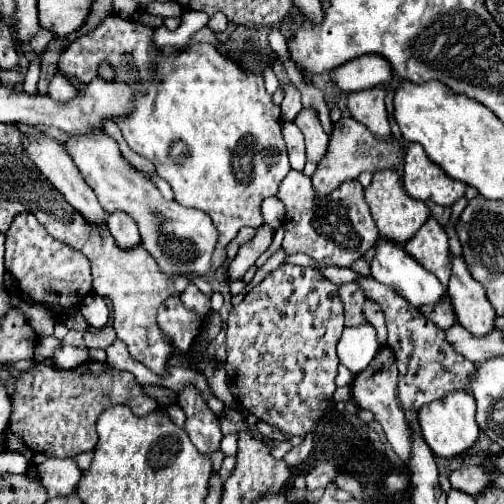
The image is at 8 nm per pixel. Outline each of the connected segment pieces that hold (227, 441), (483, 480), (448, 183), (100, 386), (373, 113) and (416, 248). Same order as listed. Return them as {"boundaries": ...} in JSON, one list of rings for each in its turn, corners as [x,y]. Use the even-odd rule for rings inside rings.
{"boundaries":[[[[230,433],[222,439],[222,451],[224,451],[224,455],[236,455],[238,453],[238,433]]],[[[468,465],[468,467],[454,469],[448,479],[450,479],[452,489],[458,489],[462,493],[476,497],[480,491],[484,491],[490,485],[490,477],[492,477],[490,469]]],[[[408,143],[404,155],[402,183],[412,199],[434,201],[444,207],[456,203],[466,189],[464,183],[450,179],[438,165],[434,165],[426,157],[420,143]]],[[[86,361],[68,371],[56,365],[36,363],[28,371],[22,371],[16,379],[12,403],[12,421],[4,433],[4,449],[12,453],[22,451],[32,459],[28,465],[40,465],[38,461],[44,461],[46,457],[64,459],[92,451],[98,441],[94,423],[98,415],[112,405],[128,405],[139,417],[152,413],[158,407],[154,399],[142,393],[132,373],[118,371],[100,361]]],[[[380,87],[346,95],[348,109],[350,109],[352,117],[358,123],[362,123],[364,127],[368,127],[368,131],[372,135],[376,135],[380,141],[392,137],[388,113],[386,113],[386,105],[384,105],[384,95],[386,93]]],[[[428,219],[424,227],[406,243],[404,251],[414,257],[424,269],[434,273],[442,285],[450,279],[450,257],[448,257],[448,237],[436,219]]]]}

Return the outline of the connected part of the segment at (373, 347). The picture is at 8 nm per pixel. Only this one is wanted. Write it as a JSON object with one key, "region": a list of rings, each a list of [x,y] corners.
{"region":[[[362,323],[358,327],[344,329],[338,343],[338,357],[340,363],[346,365],[356,377],[370,365],[370,361],[382,347],[384,345],[378,341],[376,329],[370,323]]]}

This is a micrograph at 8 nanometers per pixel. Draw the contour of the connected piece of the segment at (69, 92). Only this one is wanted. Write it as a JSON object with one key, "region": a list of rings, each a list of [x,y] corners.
{"region":[[[50,81],[48,95],[54,101],[70,101],[78,91],[68,83],[68,81]]]}

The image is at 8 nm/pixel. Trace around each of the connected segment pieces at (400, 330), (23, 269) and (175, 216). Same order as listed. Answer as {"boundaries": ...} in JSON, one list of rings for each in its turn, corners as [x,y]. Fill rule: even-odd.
{"boundaries":[[[[360,277],[360,281],[356,283],[360,291],[366,295],[366,299],[376,301],[386,315],[388,347],[394,353],[400,369],[398,399],[402,403],[402,409],[418,411],[422,405],[438,401],[450,391],[470,389],[470,375],[474,373],[474,363],[458,355],[452,349],[452,345],[448,345],[442,329],[432,325],[432,321],[428,321],[416,307],[412,307],[408,301],[396,295],[396,291],[388,289],[386,285],[380,285],[376,279]]],[[[32,213],[16,215],[6,233],[6,271],[16,279],[26,299],[48,305],[54,315],[68,313],[72,307],[80,305],[86,293],[92,293],[90,263],[86,257],[50,237]]],[[[92,133],[88,137],[70,137],[66,151],[68,155],[72,155],[84,181],[92,187],[100,205],[108,213],[120,209],[136,219],[142,235],[142,245],[156,259],[162,273],[166,275],[208,273],[218,233],[204,211],[182,207],[176,201],[166,201],[152,181],[144,179],[140,173],[124,165],[124,157],[118,149],[118,143],[110,135]]]]}

